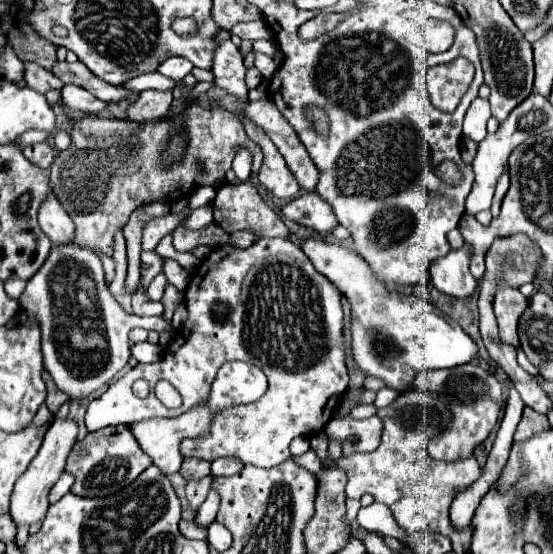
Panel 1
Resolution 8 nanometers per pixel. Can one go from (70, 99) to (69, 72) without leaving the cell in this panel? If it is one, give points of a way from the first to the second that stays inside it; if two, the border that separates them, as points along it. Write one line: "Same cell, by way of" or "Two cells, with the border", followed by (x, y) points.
Two cells, with the border (64, 85), (78, 85), (79, 87), (83, 87), (83, 89), (87, 89), (89, 93), (96, 95), (99, 99), (111, 103)

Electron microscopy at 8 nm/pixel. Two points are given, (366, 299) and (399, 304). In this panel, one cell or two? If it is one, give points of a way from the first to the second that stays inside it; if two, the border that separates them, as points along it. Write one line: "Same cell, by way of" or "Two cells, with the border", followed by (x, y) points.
Same cell, by way of (383, 300)

